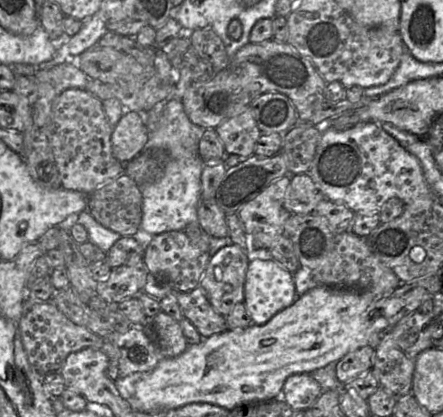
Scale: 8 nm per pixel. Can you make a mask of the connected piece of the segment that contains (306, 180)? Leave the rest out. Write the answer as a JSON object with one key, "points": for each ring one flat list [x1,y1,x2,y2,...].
{"points":[[308,173,290,175,290,184,285,197,285,208,290,214,310,214,324,198]]}

